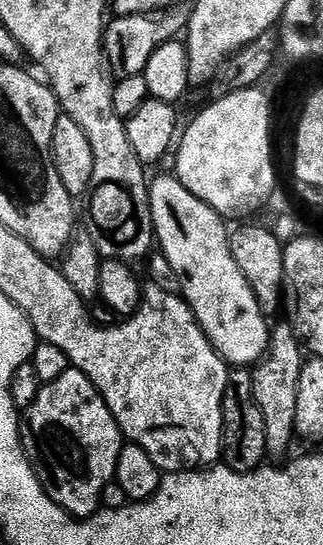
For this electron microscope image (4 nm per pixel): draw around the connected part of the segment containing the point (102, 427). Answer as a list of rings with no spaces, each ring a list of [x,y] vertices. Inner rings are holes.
[[[70,366],[65,374],[61,374],[61,378],[40,387],[37,398],[31,403],[25,416],[25,448],[41,472],[43,467],[42,475],[45,480],[47,475],[46,483],[50,485],[47,488],[47,497],[57,507],[66,510],[72,518],[86,518],[100,511],[103,491],[107,484],[114,481],[117,458],[124,443],[125,437],[120,432],[119,423],[113,418],[105,398],[101,398],[101,394],[93,386],[93,382],[89,382],[84,372]]]

